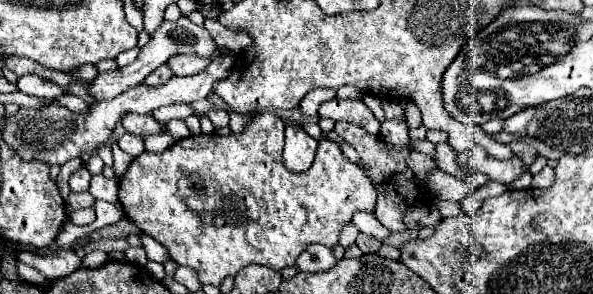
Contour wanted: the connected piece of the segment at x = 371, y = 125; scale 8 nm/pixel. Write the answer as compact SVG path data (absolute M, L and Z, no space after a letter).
M334 98L330 102L324 102L318 110L320 118L330 118L330 120L344 120L350 124L356 124L364 128L368 134L378 136L380 132L380 122L372 114L372 110L362 102L362 100L340 100Z

